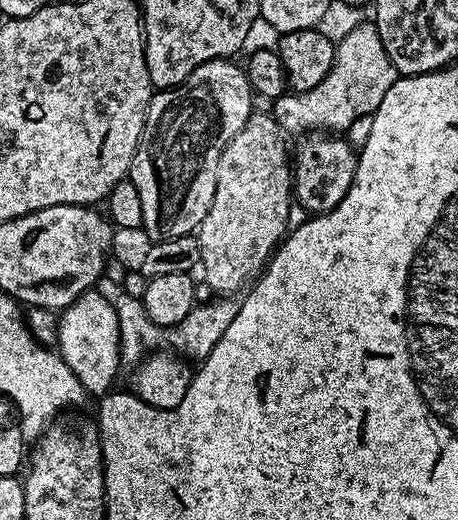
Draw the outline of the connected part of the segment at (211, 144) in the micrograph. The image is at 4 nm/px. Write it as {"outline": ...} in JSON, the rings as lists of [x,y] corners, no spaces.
{"outline":[[[216,58],[207,64],[199,64],[199,68],[195,68],[187,80],[172,86],[170,90],[157,90],[149,101],[145,127],[128,177],[135,188],[139,188],[139,204],[143,204],[141,230],[149,233],[153,242],[193,234],[200,226],[215,196],[215,172],[219,168],[219,156],[223,156],[223,148],[227,148],[235,132],[239,132],[239,128],[243,128],[243,124],[247,124],[249,117],[255,113],[253,86],[246,71],[235,63],[227,58]]]}

